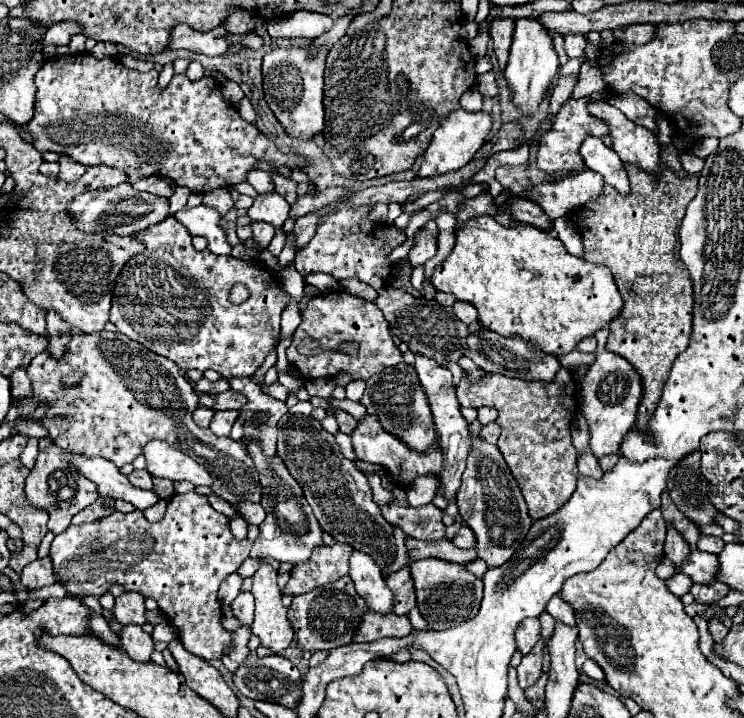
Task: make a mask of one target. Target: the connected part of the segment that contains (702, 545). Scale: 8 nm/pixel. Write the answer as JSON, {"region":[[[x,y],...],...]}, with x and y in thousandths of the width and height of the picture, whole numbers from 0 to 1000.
{"region":[[[941,747],[938,755],[935,755],[938,766],[946,766],[946,769],[957,769],[957,772],[965,772],[968,763],[973,760],[970,749],[954,749],[954,747]]]}

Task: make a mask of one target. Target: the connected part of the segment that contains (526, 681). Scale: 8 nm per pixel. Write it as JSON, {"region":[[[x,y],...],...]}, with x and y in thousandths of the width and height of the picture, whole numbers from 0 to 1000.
{"region":[[[723,891],[715,908],[704,914],[696,928],[696,950],[702,961],[720,953],[720,947],[728,942],[728,914],[731,914],[731,891]]]}

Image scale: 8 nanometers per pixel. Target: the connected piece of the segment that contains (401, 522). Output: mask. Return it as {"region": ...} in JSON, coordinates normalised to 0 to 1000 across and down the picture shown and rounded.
{"region":[[[522,702],[522,705],[513,705],[513,719],[527,733],[535,733],[546,747],[565,749],[565,752],[599,749],[594,710],[589,710],[583,702],[573,702],[570,708]]]}

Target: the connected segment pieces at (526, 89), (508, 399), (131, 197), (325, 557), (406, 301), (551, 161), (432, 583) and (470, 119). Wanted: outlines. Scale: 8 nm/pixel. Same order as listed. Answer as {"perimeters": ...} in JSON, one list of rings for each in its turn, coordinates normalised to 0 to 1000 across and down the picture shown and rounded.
{"perimeters":[[[[718,19],[710,25],[694,25],[685,81],[677,95],[677,103],[683,109],[685,128],[688,128],[688,142],[696,145],[704,159],[715,159],[728,142],[728,136],[734,134],[734,125],[742,109],[747,106],[747,100],[750,100],[750,78],[742,64],[742,53],[737,50],[728,31]]],[[[755,513],[739,535],[656,521],[640,535],[632,535],[624,524],[613,543],[621,565],[664,565],[669,571],[669,588],[675,593],[669,624],[696,669],[715,724],[726,724],[747,713],[747,708],[763,699],[763,691],[769,691],[774,680],[777,632],[766,610],[766,588],[777,571],[772,549],[774,532],[763,513]]],[[[164,253],[161,259],[153,262],[134,262],[126,267],[105,270],[91,284],[89,295],[110,323],[137,326],[140,331],[145,331],[151,326],[185,326],[191,318],[212,312],[226,301],[226,279],[199,267],[185,267],[175,256]]],[[[449,755],[446,760],[425,760],[414,783],[398,786],[398,791],[390,794],[390,808],[382,816],[379,827],[411,827],[427,816],[441,813],[441,802],[468,799],[468,780],[473,766],[476,763],[457,755]]],[[[516,398],[508,407],[508,415],[503,423],[516,435],[516,443],[522,446],[524,465],[535,468],[540,476],[548,479],[548,487],[554,493],[567,493],[573,499],[586,501],[589,510],[599,510],[602,504],[613,504],[624,496],[626,487],[626,471],[629,471],[629,457],[613,446],[613,437],[608,429],[591,426],[586,418],[573,418],[573,415],[556,415],[554,409]]],[[[790,136],[761,139],[750,153],[750,159],[742,164],[739,181],[726,189],[726,209],[723,209],[720,226],[723,226],[723,234],[737,245],[742,245],[745,240],[761,240],[761,242],[782,240],[785,226],[780,223],[780,212],[777,212],[780,195],[785,195],[785,189],[804,189],[804,192],[817,189],[817,178],[812,178],[812,173],[806,173],[798,162],[790,162],[788,145],[790,145]]],[[[562,780],[551,783],[551,797],[559,813],[565,855],[578,872],[583,872],[583,877],[610,875],[640,858],[648,836],[648,808],[632,799],[624,788],[597,780]]],[[[624,150],[608,153],[586,178],[581,198],[578,198],[575,209],[570,212],[570,226],[565,231],[562,245],[573,248],[573,245],[594,242],[594,240],[618,237],[621,231],[626,231],[637,220],[637,214],[648,206],[648,201],[653,198],[659,178],[661,178],[661,162],[651,153],[645,153],[645,156],[629,156]]]]}

